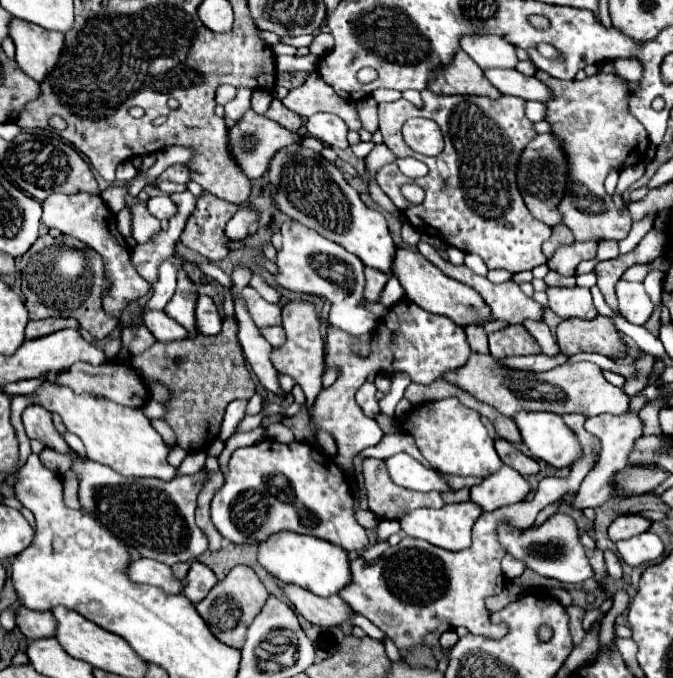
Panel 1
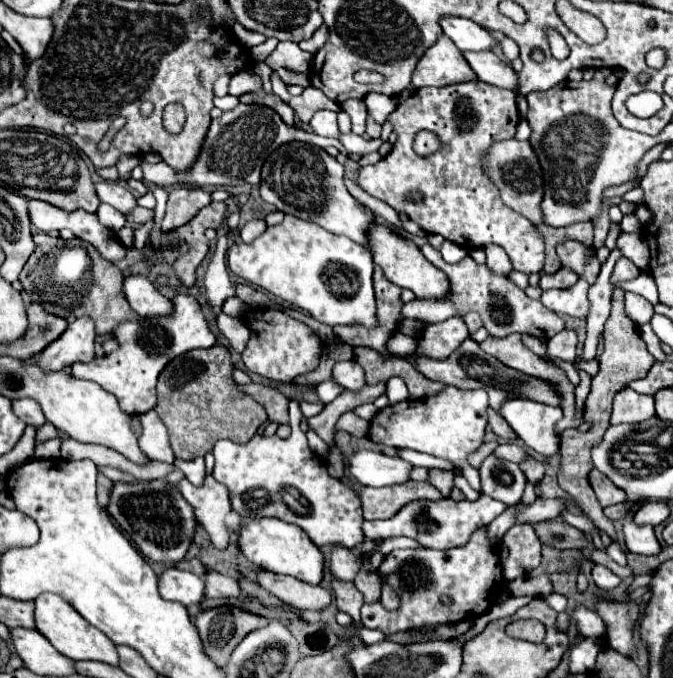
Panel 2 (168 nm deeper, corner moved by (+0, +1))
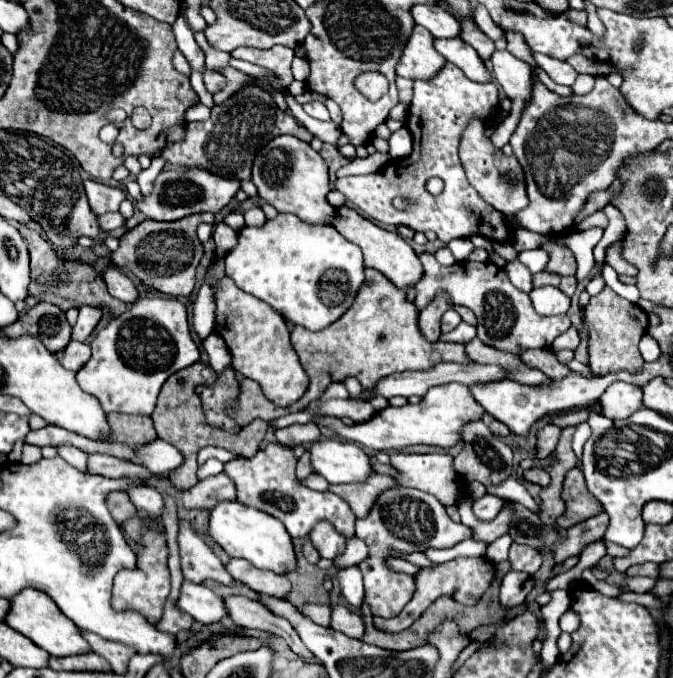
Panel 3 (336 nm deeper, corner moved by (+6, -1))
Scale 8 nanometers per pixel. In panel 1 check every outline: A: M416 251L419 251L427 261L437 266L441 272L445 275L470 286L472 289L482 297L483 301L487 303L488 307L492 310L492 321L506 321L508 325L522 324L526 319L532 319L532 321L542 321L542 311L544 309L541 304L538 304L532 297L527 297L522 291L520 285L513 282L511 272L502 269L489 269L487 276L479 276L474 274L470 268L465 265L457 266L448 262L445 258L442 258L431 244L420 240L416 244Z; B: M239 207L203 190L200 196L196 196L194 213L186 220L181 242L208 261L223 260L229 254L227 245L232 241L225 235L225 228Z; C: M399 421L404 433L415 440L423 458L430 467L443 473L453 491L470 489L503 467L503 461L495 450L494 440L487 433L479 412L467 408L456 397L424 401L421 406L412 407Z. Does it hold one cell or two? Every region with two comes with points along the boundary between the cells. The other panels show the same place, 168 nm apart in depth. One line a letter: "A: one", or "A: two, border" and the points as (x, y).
A: two, border (485, 277), (497, 284), (507, 280), (511, 281)
B: one
C: two, border (443, 474), (479, 475), (482, 478)

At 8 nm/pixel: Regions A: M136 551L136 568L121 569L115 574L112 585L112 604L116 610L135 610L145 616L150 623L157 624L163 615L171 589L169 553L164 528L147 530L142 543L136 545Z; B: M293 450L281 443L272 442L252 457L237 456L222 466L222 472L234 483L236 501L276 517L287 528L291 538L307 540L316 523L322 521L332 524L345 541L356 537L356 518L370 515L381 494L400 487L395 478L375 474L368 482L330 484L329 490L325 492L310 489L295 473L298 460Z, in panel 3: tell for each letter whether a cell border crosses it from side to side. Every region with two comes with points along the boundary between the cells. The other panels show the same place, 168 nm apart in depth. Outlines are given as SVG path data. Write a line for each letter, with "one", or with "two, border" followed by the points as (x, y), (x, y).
A: one
B: two, border (328, 491), (331, 490), (340, 496), (348, 504), (356, 517)

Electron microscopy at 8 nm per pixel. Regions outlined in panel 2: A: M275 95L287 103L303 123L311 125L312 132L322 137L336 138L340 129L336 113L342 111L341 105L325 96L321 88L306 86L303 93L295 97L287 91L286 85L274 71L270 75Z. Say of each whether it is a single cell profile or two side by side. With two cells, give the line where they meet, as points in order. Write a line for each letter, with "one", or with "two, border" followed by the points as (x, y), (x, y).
A: two, border (335, 113), (327, 109), (318, 110), (309, 119), (309, 122)

